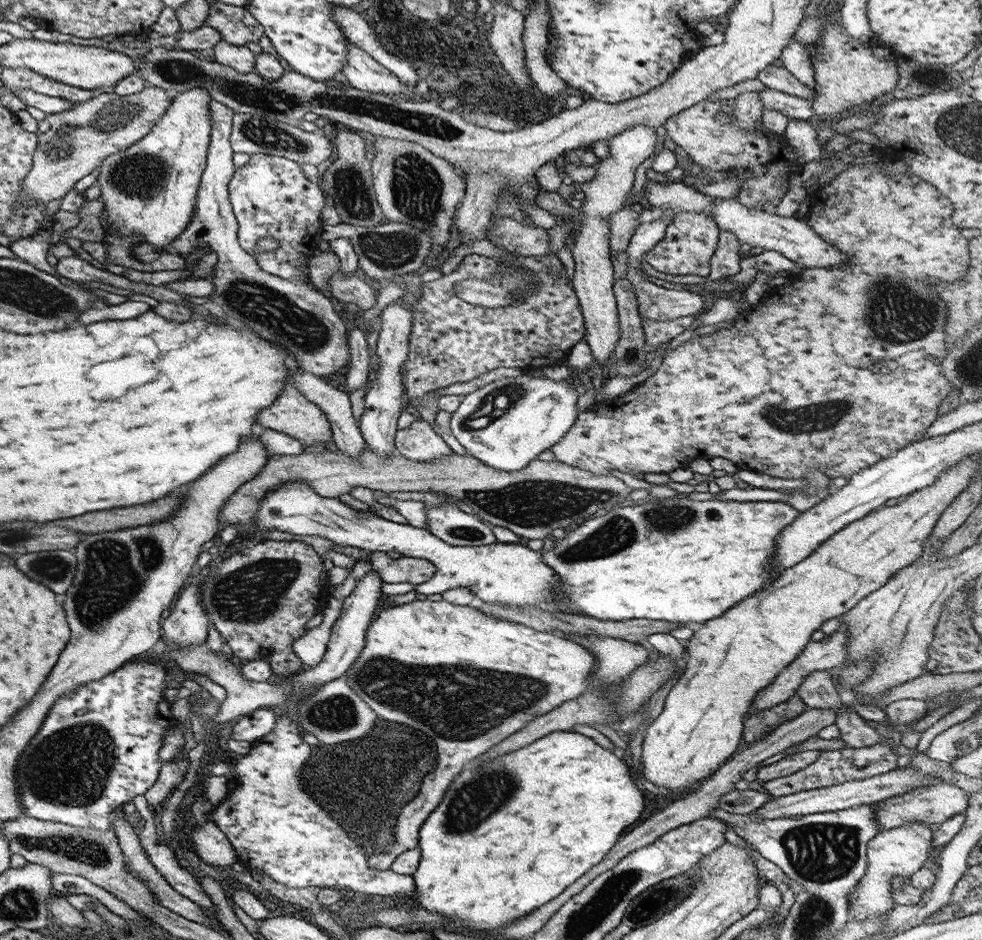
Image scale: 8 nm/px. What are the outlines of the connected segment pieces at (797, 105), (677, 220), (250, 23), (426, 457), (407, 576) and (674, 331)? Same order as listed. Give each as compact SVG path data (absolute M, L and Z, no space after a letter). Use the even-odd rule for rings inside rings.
M774 89L760 91L760 102L764 104L764 108L781 112L788 117L788 120L799 119L806 121L806 119L814 117L812 101L785 92Z
M678 213L668 225L664 238L644 252L644 260L658 272L680 276L683 274L697 274L708 277L710 262L716 251L720 236L718 223L704 215L704 213Z
M210 1L209 8L205 25L218 29L227 44L246 47L246 44L258 43L265 36L264 27L243 7Z
M421 417L412 422L407 429L398 429L394 444L397 454L417 462L431 462L432 459L454 454L428 420Z
M372 551L369 554L372 569L383 582L398 584L398 582L410 582L410 584L422 584L430 580L436 572L436 565L425 558L401 556L392 559L385 556L385 552Z
M680 316L670 320L646 320L641 318L642 329L644 329L644 337L646 337L646 344L650 348L656 348L656 345L668 343L675 336L688 332L695 322L695 316Z

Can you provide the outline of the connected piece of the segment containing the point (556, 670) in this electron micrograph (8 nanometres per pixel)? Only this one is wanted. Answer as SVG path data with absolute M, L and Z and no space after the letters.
M427 599L416 600L411 604L404 604L402 606L388 606L379 614L370 620L368 628L366 630L365 644L362 652L358 658L354 660L354 664L346 670L346 679L348 679L348 686L356 692L356 694L370 706L370 708L377 714L378 717L386 719L388 721L395 722L406 726L408 728L418 728L422 730L424 734L434 738L436 746L438 746L438 766L431 770L426 775L426 780L420 788L418 795L411 800L398 815L398 822L396 829L394 829L394 843L378 853L372 853L367 858L368 867L377 870L386 871L391 868L391 864L406 850L412 850L412 848L419 848L419 830L422 823L432 814L433 810L440 804L443 796L456 775L462 772L465 764L474 761L476 757L482 753L492 749L494 745L500 741L504 741L510 734L515 734L518 730L522 730L526 723L532 721L534 717L549 713L558 708L562 703L575 699L580 696L586 690L590 688L590 674L594 674L594 670L598 668L598 660L594 657L594 654L590 652L590 649L586 649L584 645L576 644L572 640L564 640L564 638L558 638L558 636L552 636L550 633L545 633L533 628L528 628L524 624L518 624L518 622L510 622L510 620L494 620L492 616L484 614L478 610L478 606L475 604L468 606L456 606L440 600L440 602L431 602Z

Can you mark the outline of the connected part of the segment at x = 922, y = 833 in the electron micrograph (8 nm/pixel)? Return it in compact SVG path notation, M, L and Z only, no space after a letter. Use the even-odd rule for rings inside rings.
M910 822L892 830L880 830L868 842L866 859L868 868L864 877L854 886L856 894L850 894L849 914L852 919L866 919L872 915L886 913L895 906L892 899L891 879L900 875L908 880L916 871L925 866L930 853L930 843L934 832L926 822Z

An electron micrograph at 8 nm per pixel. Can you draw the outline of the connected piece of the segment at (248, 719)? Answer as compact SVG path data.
M260 708L250 715L236 716L230 720L232 724L231 738L236 741L253 743L267 736L274 729L276 719L276 714L270 708Z

